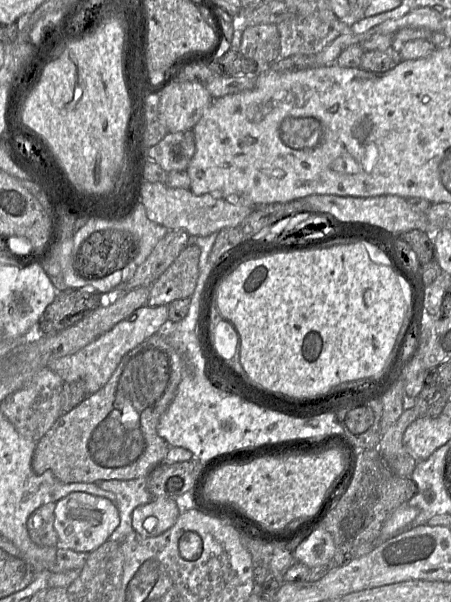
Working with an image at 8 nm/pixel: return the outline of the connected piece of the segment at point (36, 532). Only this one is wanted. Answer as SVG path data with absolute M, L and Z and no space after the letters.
M55 502L45 503L37 508L27 520L28 533L39 546L58 545L58 535L54 529Z

